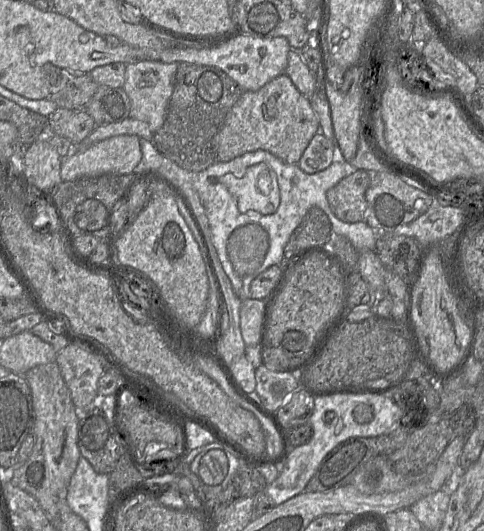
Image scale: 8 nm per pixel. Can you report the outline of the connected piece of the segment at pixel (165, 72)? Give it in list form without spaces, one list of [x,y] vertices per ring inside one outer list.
[[[139,61],[126,64],[123,90],[129,97],[131,110],[129,117],[146,122],[154,134],[163,125],[175,84],[178,63],[160,61]]]

